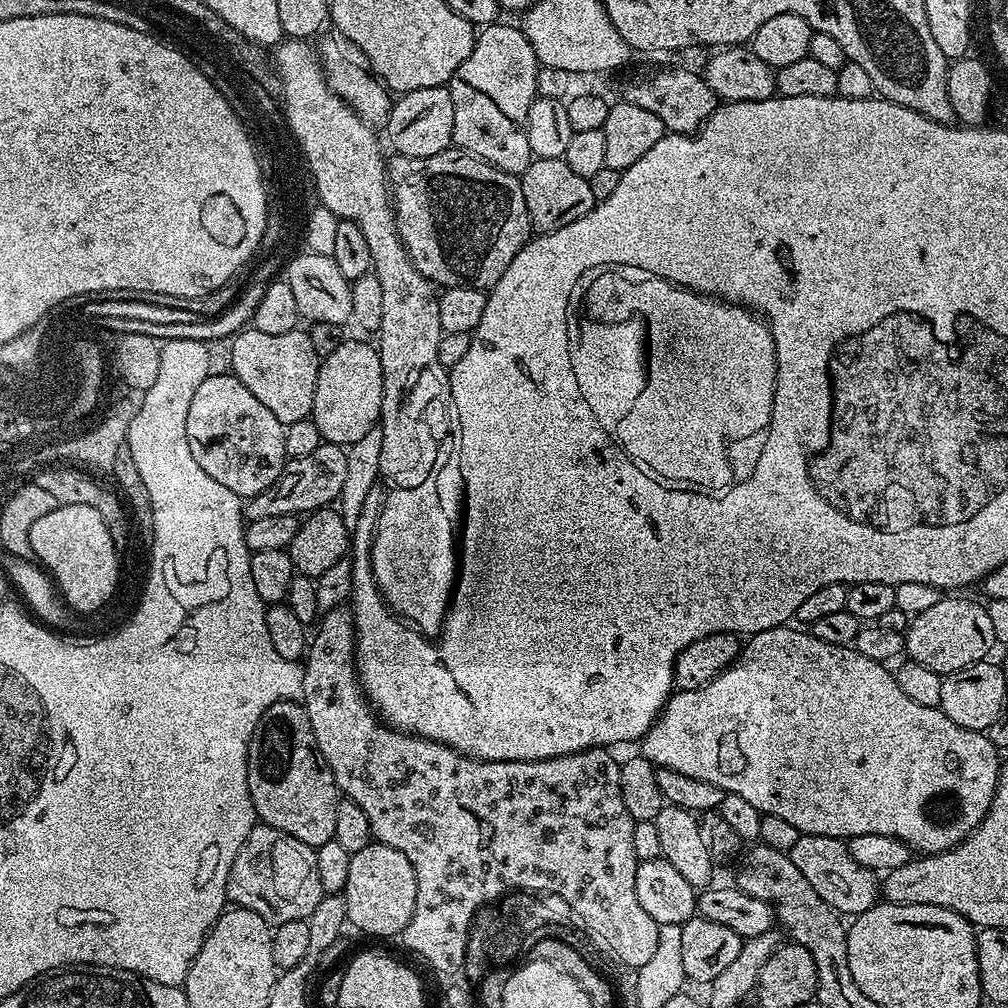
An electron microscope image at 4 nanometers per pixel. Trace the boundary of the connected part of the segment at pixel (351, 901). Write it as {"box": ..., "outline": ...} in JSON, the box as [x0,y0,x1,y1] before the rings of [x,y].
{"box":[342,842,416,936],"outline":[[[375,842],[362,846],[352,853],[350,874],[346,874],[346,886],[342,893],[346,902],[347,923],[368,936],[396,936],[403,933],[414,914],[416,879],[414,866],[406,854],[394,846]]]}

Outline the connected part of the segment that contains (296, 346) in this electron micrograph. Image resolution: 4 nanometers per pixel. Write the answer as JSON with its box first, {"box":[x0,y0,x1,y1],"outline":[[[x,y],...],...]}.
{"box":[230,326,322,426],"outline":[[[248,326],[236,332],[230,343],[231,375],[237,376],[242,386],[246,386],[246,390],[250,390],[250,394],[254,394],[254,398],[258,398],[258,402],[278,418],[278,422],[287,426],[311,417],[322,358],[314,350],[307,331],[262,334],[262,330]]]}

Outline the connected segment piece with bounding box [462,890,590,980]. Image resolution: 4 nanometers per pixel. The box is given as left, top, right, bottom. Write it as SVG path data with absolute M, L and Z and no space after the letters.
M509 892L507 896L493 900L491 904L484 904L474 914L472 925L466 938L466 958L462 969L462 976L468 980L484 980L495 968L507 969L511 960L519 961L520 955L527 953L538 942L543 940L561 940L570 946L584 950L590 944L581 923L570 910L568 903L555 894L533 894L530 892Z

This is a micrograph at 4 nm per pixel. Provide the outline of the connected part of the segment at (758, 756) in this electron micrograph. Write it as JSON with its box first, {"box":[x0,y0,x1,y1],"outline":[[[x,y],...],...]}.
{"box":[638,626,1001,854],"outline":[[[781,626],[751,633],[743,641],[740,656],[725,672],[698,690],[673,691],[664,703],[660,717],[639,741],[638,748],[642,755],[657,768],[673,768],[678,770],[678,774],[686,774],[686,778],[702,778],[721,788],[724,793],[738,794],[738,798],[746,798],[746,802],[750,802],[750,806],[762,814],[778,814],[778,818],[786,818],[786,822],[793,824],[805,836],[847,838],[858,834],[886,834],[906,842],[909,848],[920,854],[945,852],[947,848],[958,846],[980,825],[990,810],[1000,777],[1001,749],[995,748],[985,733],[966,730],[966,726],[950,722],[940,707],[931,708],[913,702],[900,689],[895,675],[884,669],[887,667],[881,661],[858,654],[855,647],[834,646],[814,638],[811,631],[792,627]]]}

